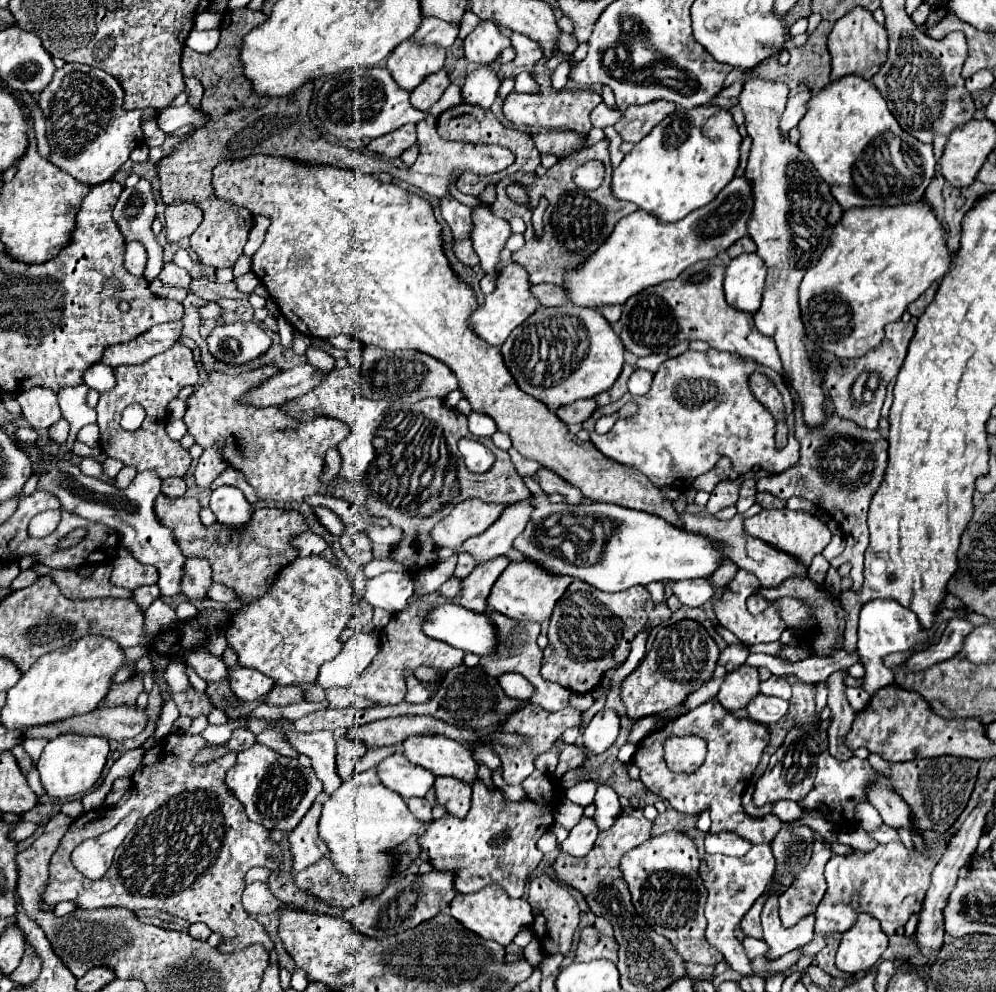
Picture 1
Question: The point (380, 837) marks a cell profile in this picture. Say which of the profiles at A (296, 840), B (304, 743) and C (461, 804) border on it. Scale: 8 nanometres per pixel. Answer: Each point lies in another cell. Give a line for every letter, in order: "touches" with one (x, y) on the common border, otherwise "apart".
A: touches (317, 830)
B: touches (335, 790)
C: apart

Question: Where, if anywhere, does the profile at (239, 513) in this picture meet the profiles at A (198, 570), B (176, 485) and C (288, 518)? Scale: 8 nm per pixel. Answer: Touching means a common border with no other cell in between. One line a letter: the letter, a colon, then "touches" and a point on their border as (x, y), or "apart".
A: apart
B: apart
C: touches (236, 529)

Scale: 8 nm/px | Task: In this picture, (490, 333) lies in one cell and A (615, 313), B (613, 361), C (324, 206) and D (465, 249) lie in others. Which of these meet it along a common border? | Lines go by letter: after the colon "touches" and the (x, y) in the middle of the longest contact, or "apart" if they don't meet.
A: apart
B: touches (519, 325)
C: touches (475, 333)
D: apart

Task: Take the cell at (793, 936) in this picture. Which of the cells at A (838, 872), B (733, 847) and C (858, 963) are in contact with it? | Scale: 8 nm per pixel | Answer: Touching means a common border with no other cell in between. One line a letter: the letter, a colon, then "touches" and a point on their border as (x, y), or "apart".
A: touches (814, 926)
B: apart
C: apart

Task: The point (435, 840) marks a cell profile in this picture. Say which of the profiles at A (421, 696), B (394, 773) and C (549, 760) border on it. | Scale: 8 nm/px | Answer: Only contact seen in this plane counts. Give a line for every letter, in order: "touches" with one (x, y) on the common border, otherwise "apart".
A: apart
B: apart
C: touches (544, 772)

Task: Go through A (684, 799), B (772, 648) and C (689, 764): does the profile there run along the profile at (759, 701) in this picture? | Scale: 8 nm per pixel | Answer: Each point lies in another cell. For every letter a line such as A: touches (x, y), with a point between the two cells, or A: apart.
A: touches (758, 722)
B: apart
C: apart

